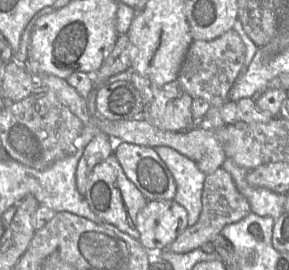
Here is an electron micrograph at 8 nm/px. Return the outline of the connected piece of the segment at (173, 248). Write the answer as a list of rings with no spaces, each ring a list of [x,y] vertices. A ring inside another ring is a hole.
[[[220,167],[206,176],[202,191],[202,210],[198,221],[188,226],[167,249],[174,253],[188,253],[200,249],[204,243],[211,242],[215,236],[220,234],[225,226],[240,221],[250,212],[248,200],[239,192],[229,172]]]

